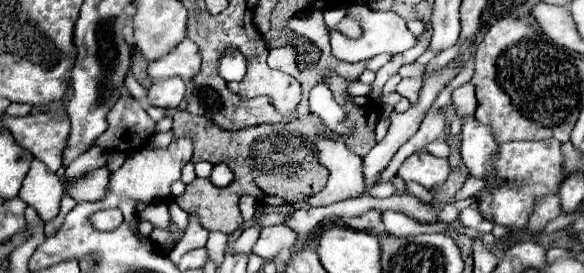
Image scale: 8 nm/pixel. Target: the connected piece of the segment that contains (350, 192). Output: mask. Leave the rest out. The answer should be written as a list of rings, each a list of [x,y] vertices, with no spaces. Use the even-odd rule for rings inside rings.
[[[318,132],[314,138],[314,154],[318,162],[330,172],[330,178],[324,190],[308,198],[312,206],[328,206],[346,198],[364,196],[362,156],[350,152],[342,138],[332,140],[330,136]]]

